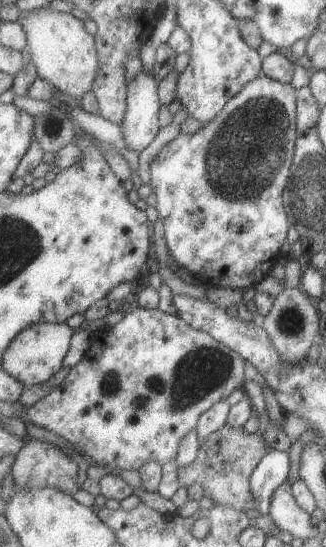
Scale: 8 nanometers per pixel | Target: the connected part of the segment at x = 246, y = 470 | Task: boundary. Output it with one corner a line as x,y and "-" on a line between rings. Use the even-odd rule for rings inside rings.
226,423
205,442
201,442
199,458
191,466
178,468
178,483
186,487
200,483
205,495
212,498
217,505
229,505
241,512
255,509
251,477
269,450
258,431
248,434
243,426
235,428

